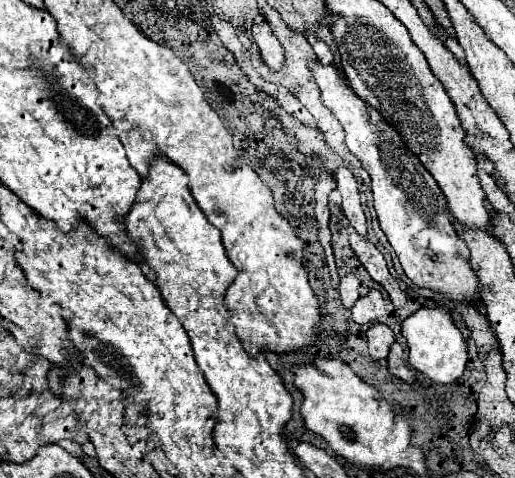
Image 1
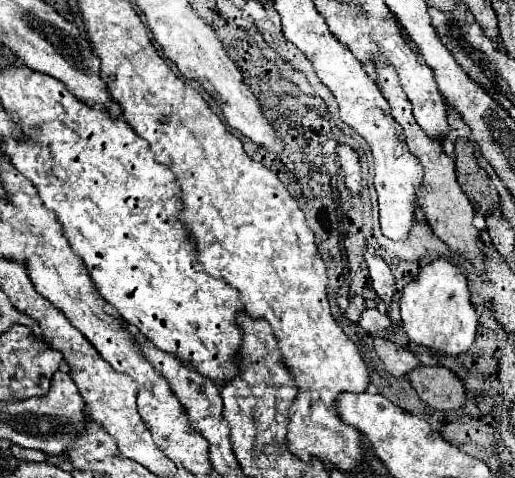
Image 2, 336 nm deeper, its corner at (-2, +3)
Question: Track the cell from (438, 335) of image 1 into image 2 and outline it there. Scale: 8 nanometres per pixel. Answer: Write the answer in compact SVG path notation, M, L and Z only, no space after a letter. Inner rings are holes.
M445 258L421 268L417 278L405 286L399 304L403 330L411 342L445 356L457 356L471 348L477 330L477 314L469 300L465 276Z

